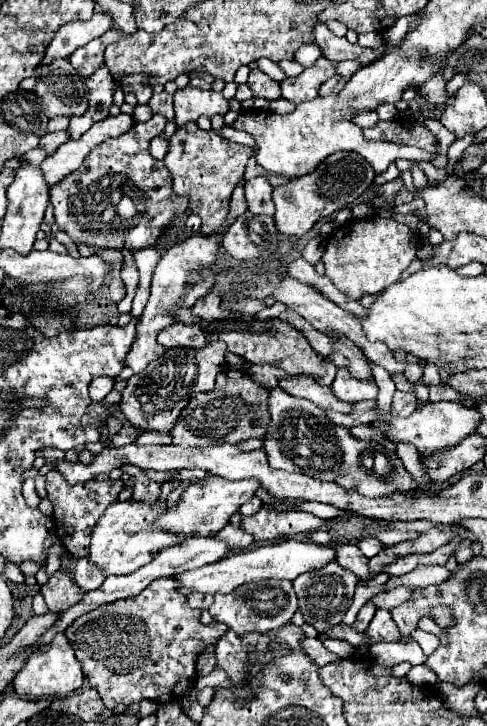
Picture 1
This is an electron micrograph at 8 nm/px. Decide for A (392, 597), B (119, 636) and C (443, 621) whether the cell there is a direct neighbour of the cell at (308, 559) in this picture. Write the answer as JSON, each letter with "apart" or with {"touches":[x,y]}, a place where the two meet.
{"A":"apart","B":{"touches":[179,586]},"C":"apart"}

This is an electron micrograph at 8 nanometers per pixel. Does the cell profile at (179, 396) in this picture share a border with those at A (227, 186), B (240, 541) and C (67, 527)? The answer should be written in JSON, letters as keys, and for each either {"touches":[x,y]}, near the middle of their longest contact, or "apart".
{"A":"apart","B":"apart","C":"apart"}

